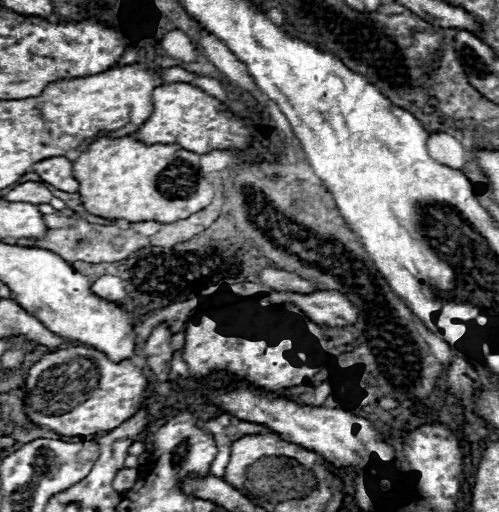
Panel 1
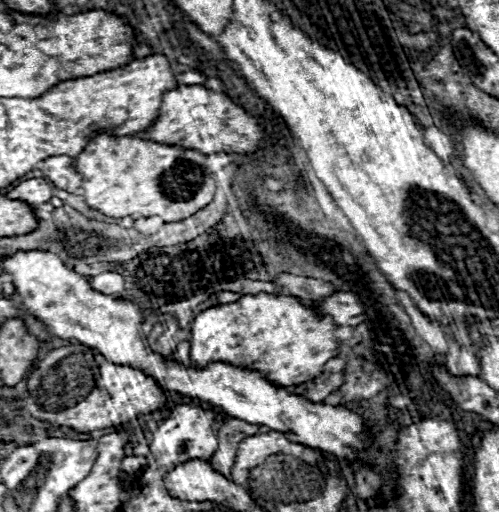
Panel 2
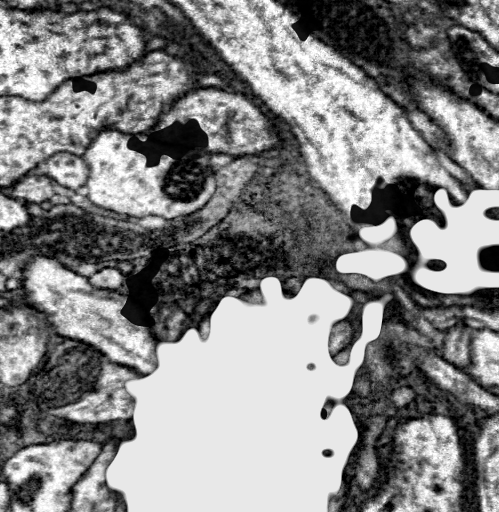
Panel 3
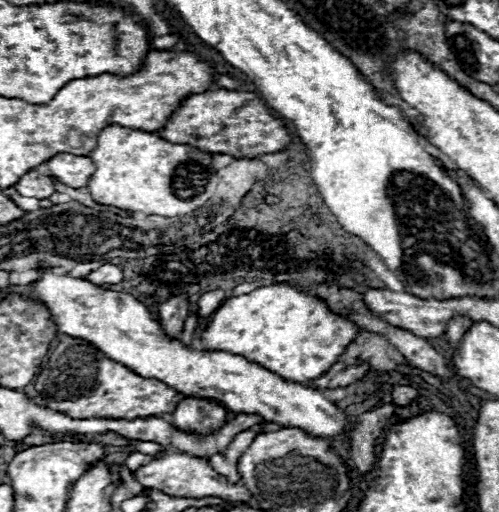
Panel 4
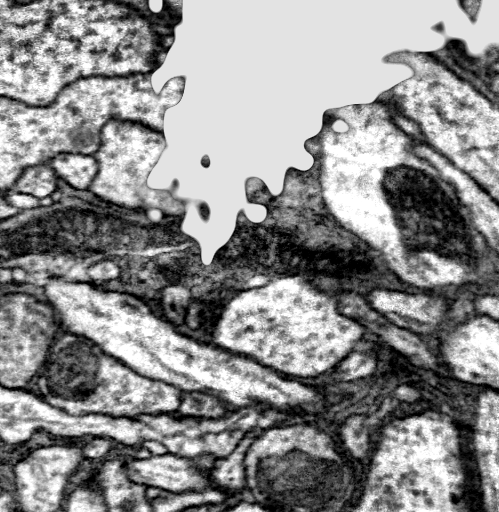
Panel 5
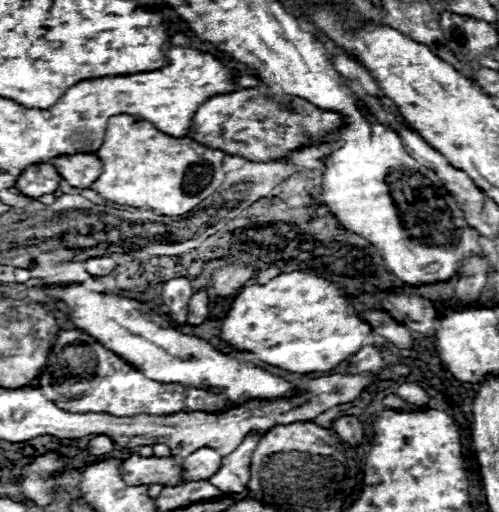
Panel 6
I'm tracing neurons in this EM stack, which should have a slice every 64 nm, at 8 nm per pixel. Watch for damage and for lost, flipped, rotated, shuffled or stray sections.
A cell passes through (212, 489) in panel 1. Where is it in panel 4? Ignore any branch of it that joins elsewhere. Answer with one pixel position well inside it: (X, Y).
(177, 475)

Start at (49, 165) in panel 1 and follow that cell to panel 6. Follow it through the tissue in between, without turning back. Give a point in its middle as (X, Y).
(81, 170)

